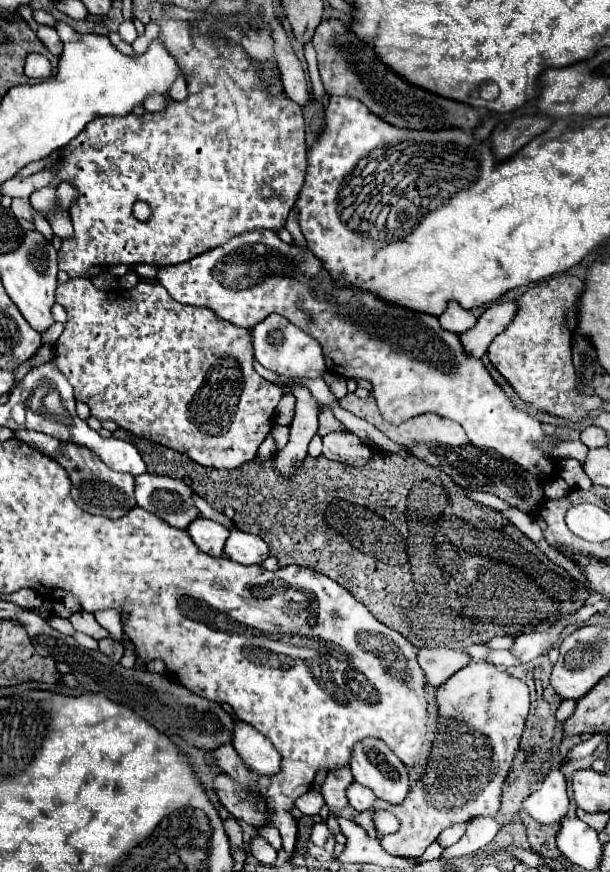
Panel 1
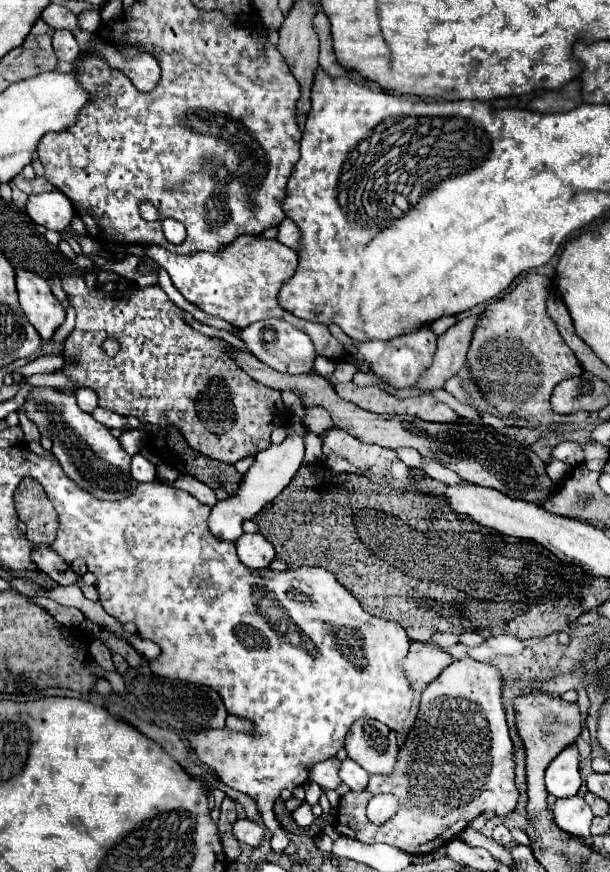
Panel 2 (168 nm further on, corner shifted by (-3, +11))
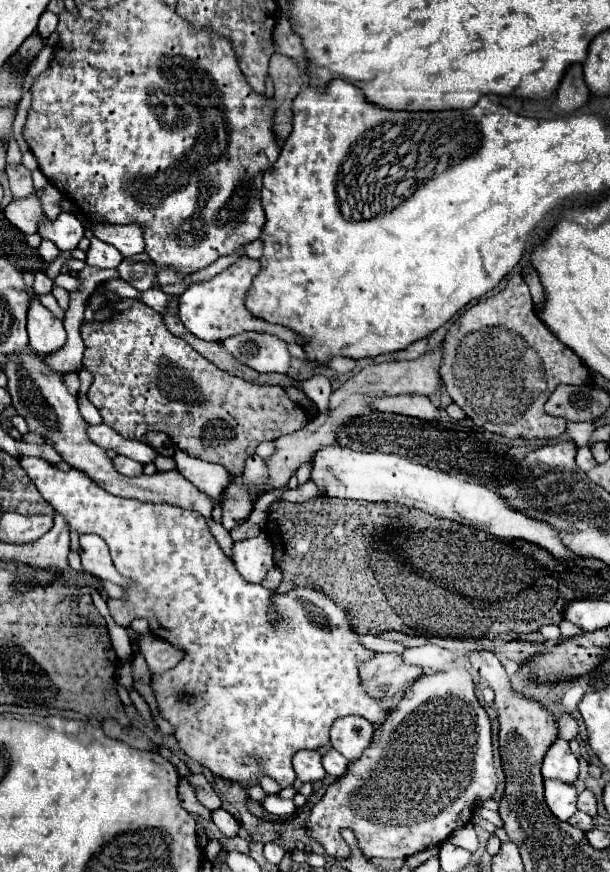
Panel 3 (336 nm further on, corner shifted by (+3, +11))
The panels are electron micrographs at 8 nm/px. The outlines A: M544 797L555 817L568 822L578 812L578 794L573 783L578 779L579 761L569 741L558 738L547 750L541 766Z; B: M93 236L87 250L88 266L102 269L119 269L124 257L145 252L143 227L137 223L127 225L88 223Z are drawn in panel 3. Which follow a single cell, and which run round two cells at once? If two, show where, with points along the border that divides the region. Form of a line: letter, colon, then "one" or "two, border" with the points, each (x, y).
A: two, border (544, 780), (559, 779), (571, 785)
B: two, border (95, 237), (110, 243), (123, 257)

